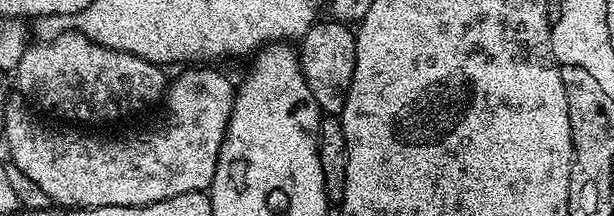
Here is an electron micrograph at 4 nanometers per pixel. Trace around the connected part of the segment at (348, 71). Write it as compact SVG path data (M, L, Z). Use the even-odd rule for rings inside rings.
M324 19L313 24L299 41L300 69L306 78L310 94L314 94L314 102L318 102L321 113L339 117L346 106L346 94L350 94L350 82L354 78L356 34L349 25L341 21Z

